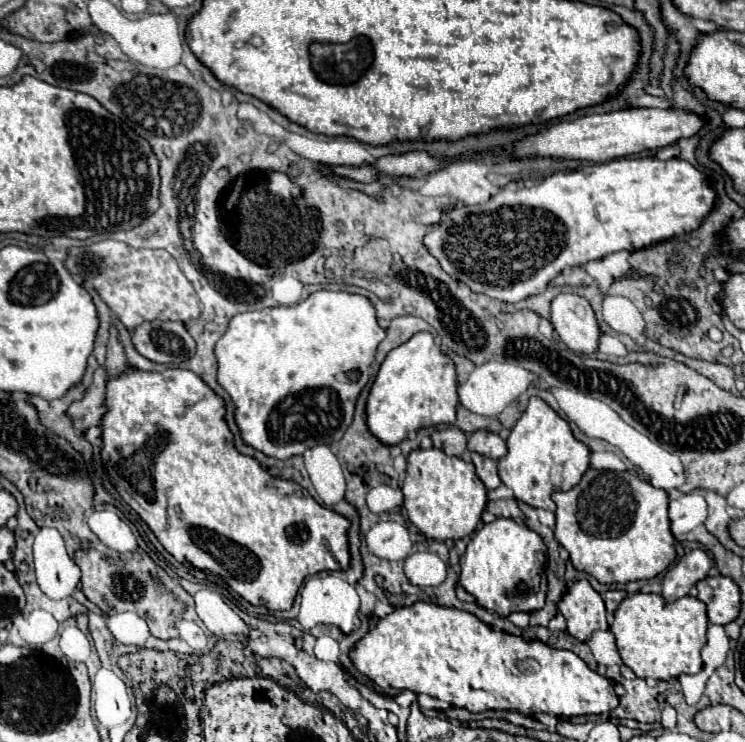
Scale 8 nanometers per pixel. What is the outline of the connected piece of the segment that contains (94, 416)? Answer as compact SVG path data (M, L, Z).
M102 367L96 369L94 377L92 377L92 385L86 389L84 397L80 401L74 401L68 407L66 413L72 419L72 425L74 425L76 431L84 431L84 429L92 427L92 425L100 423L100 417L106 411L106 405L104 405L106 379L108 379L106 369L102 369Z

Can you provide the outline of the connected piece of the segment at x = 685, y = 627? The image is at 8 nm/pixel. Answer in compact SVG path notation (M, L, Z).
M634 593L628 595L616 609L610 631L616 637L622 663L630 667L636 677L668 681L682 673L694 675L702 669L700 651L706 643L706 627L706 607L696 597L688 595L674 603L664 603L660 595Z

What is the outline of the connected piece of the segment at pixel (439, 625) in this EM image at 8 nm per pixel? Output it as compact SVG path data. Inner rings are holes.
M416 601L412 613L390 613L368 633L354 643L350 649L354 667L372 679L382 689L408 689L414 693L426 693L454 707L468 709L472 713L488 709L514 709L524 715L528 713L552 713L556 717L574 715L600 715L618 705L618 695L610 679L592 671L576 653L564 649L550 649L540 641L524 641L522 637L492 631L478 617L450 607Z

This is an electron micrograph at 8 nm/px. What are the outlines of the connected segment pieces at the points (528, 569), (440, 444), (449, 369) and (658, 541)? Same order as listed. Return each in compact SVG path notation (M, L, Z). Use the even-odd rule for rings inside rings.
M498 517L480 527L470 539L464 555L460 557L460 585L476 599L476 605L508 617L510 613L532 613L544 607L544 597L538 597L540 575L544 571L546 545L538 533L514 519Z
M448 427L444 431L434 431L432 443L436 449L444 451L450 457L462 457L466 451L466 435L456 427Z
M422 331L400 347L394 347L382 361L366 399L368 431L372 431L380 443L398 445L410 431L454 423L456 407L458 383L454 363L434 345L432 335Z
M588 469L578 485L566 493L554 493L552 501L556 503L556 527L554 539L570 553L574 569L584 571L598 579L598 583L630 583L638 579L652 579L658 573L666 571L676 559L674 535L670 531L668 519L668 495L652 487L648 481L632 475L628 471L596 471Z

